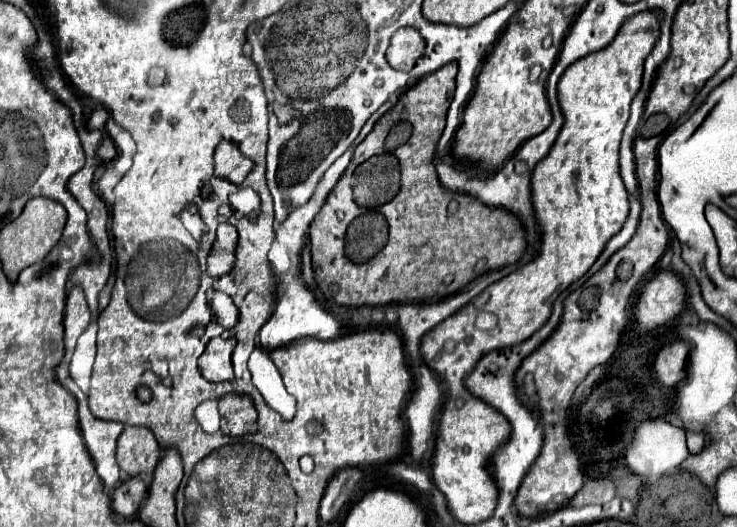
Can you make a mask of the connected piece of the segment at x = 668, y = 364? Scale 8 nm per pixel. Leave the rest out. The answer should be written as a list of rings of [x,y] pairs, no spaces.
[[[670,342],[670,346],[664,346],[658,350],[658,356],[654,360],[654,376],[656,382],[664,388],[672,388],[678,382],[684,380],[684,366],[686,366],[686,342]]]

